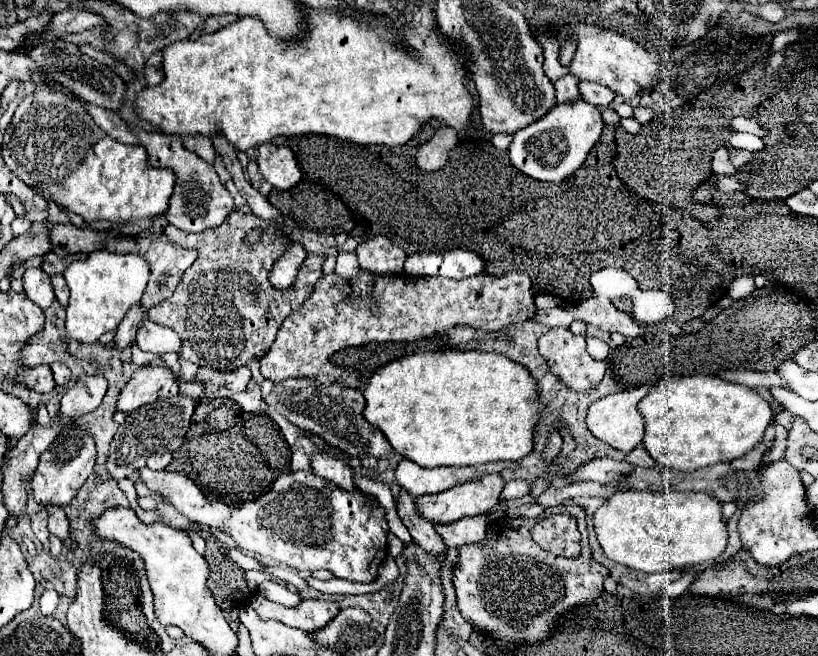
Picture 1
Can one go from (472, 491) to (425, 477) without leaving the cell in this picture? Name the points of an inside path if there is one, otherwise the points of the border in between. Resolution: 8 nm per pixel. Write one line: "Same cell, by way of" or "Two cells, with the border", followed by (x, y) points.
Two cells, with the border (415, 497), (438, 494), (439, 492), (454, 488), (457, 484), (478, 480), (489, 474), (501, 473)

